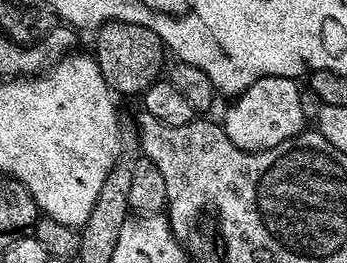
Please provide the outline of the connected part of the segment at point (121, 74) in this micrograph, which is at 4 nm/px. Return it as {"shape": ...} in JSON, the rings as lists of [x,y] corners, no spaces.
{"shape":[[[106,22],[97,29],[96,50],[94,56],[102,68],[106,84],[117,95],[143,95],[155,84],[161,81],[164,70],[164,54],[166,47],[157,33],[150,28],[130,22]]]}

